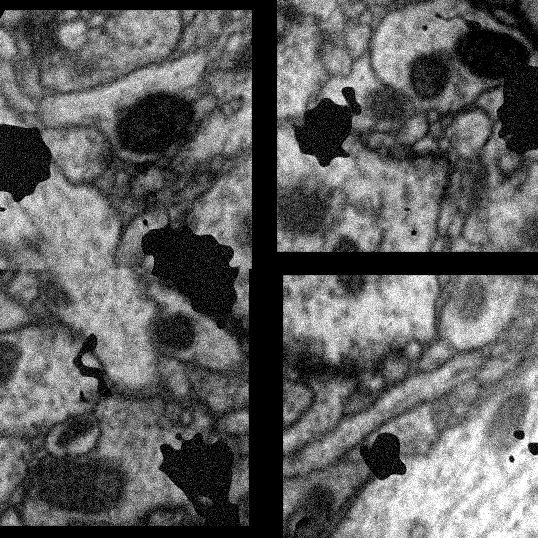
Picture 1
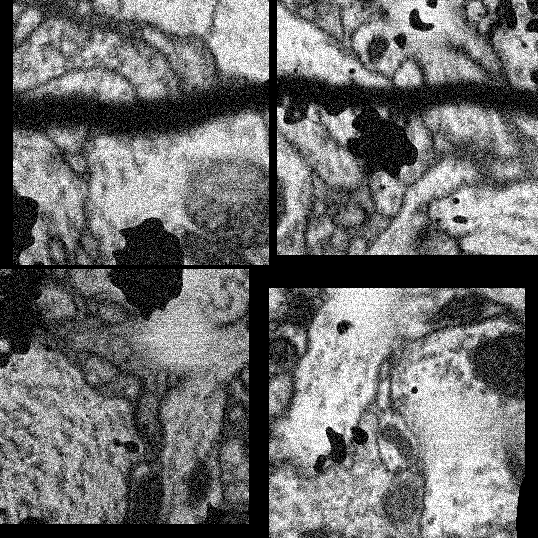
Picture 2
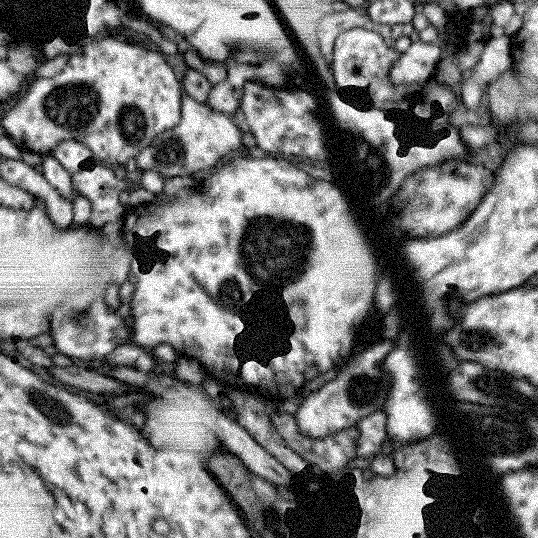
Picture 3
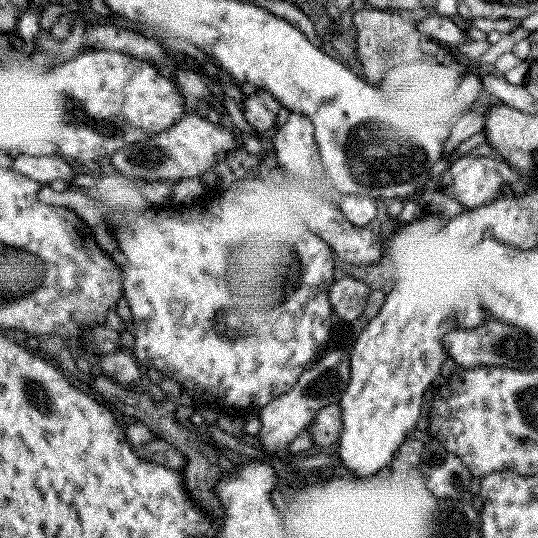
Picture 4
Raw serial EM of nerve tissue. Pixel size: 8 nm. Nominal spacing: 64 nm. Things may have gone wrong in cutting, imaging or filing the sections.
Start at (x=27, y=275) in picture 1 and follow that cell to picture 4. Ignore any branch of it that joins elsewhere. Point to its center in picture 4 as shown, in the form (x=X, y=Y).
(x=468, y=310)

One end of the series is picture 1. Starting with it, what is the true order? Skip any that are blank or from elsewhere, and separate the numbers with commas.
1, 3, 4, 2

